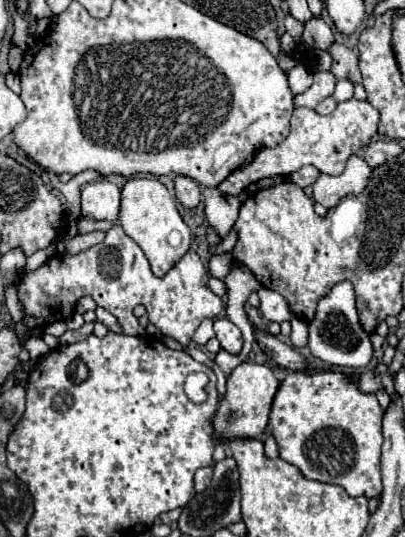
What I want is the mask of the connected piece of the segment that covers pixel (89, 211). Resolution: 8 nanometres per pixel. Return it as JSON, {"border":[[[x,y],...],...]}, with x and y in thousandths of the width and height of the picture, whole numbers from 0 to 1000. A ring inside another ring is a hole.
{"border":[[[232,337],[202,348],[202,400],[286,412],[296,397],[296,352],[272,337]]]}

